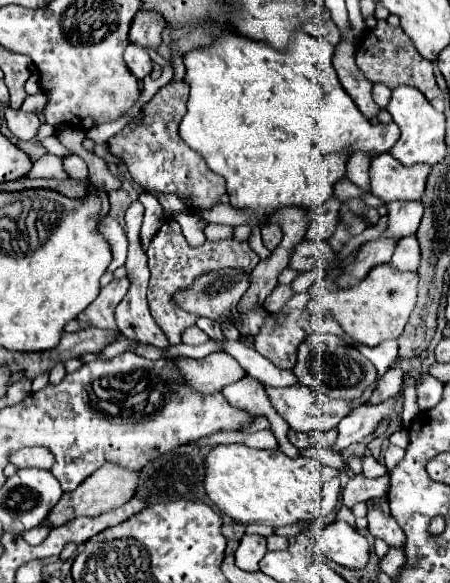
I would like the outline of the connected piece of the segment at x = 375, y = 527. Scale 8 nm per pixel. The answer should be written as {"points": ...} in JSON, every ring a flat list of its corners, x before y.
{"points":[[385,498,373,502,367,502,369,512,367,512,367,520,369,520,369,532,375,538,381,538,387,542,387,546,391,548,405,548,405,534,399,528,399,524,395,522,395,518,389,512,389,504]]}

